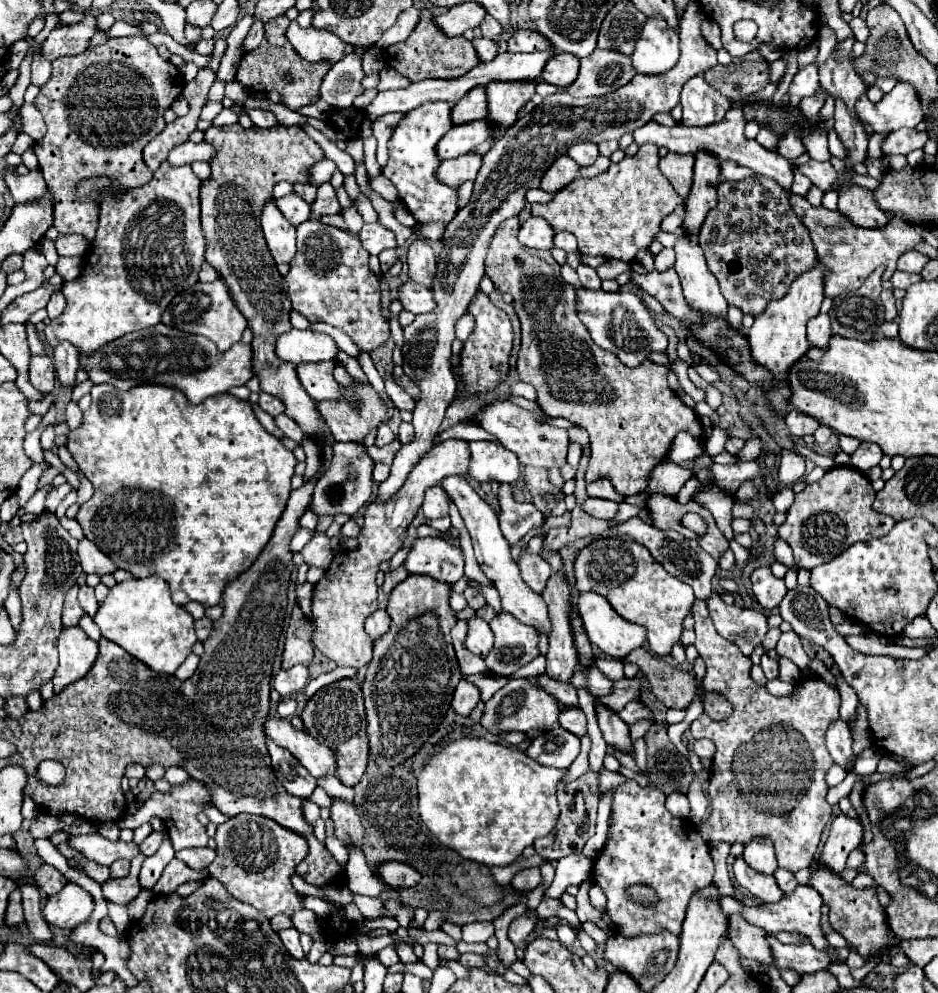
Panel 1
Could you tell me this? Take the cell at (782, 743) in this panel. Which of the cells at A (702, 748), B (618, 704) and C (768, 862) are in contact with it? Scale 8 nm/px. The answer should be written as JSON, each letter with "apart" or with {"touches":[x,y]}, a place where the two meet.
{"A":{"touches":[710,741]},"B":"apart","C":{"touches":[772,843]}}

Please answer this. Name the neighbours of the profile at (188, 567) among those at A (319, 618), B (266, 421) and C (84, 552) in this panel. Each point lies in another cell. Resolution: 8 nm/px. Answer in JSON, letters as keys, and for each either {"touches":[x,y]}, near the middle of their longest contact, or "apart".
{"A":"apart","B":{"touches":[264,428]},"C":{"touches":[101,551]}}

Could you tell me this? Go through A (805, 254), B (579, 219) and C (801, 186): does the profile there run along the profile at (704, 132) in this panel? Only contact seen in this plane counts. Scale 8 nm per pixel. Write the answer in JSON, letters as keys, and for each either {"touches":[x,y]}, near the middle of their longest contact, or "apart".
{"A":{"touches":[772,179]},"B":{"touches":[650,143]},"C":{"touches":[792,175]}}

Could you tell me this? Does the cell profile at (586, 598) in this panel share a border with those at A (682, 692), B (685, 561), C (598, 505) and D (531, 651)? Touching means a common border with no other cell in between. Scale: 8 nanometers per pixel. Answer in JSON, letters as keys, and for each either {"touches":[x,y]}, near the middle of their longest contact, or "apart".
{"A":{"touches":[634,649]},"B":"apart","C":"apart","D":"apart"}

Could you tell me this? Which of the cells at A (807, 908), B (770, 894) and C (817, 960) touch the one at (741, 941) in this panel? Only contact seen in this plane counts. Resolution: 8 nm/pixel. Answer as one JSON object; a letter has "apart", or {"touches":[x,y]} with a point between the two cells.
{"A":{"touches":[748,921]},"B":"apart","C":{"touches":[769,948]}}

